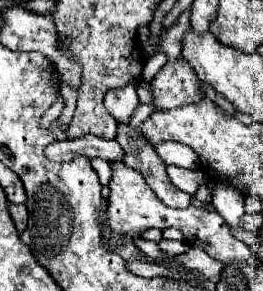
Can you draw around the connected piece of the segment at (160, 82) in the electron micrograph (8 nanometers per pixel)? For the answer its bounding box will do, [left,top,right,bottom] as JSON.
[150,60,202,110]

